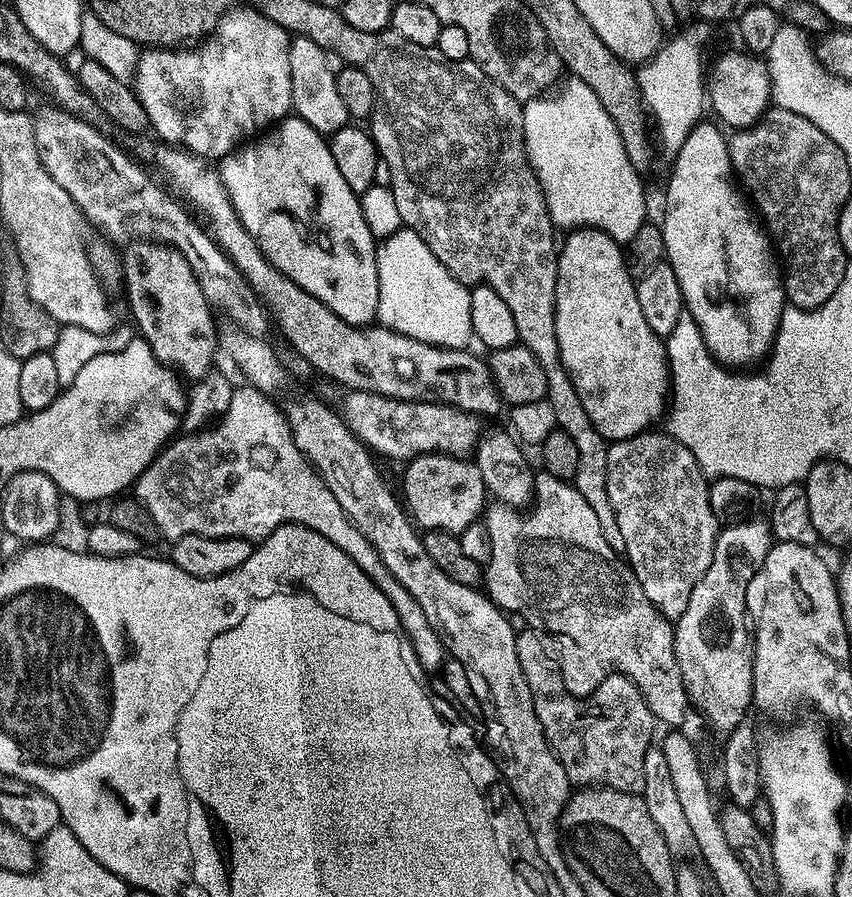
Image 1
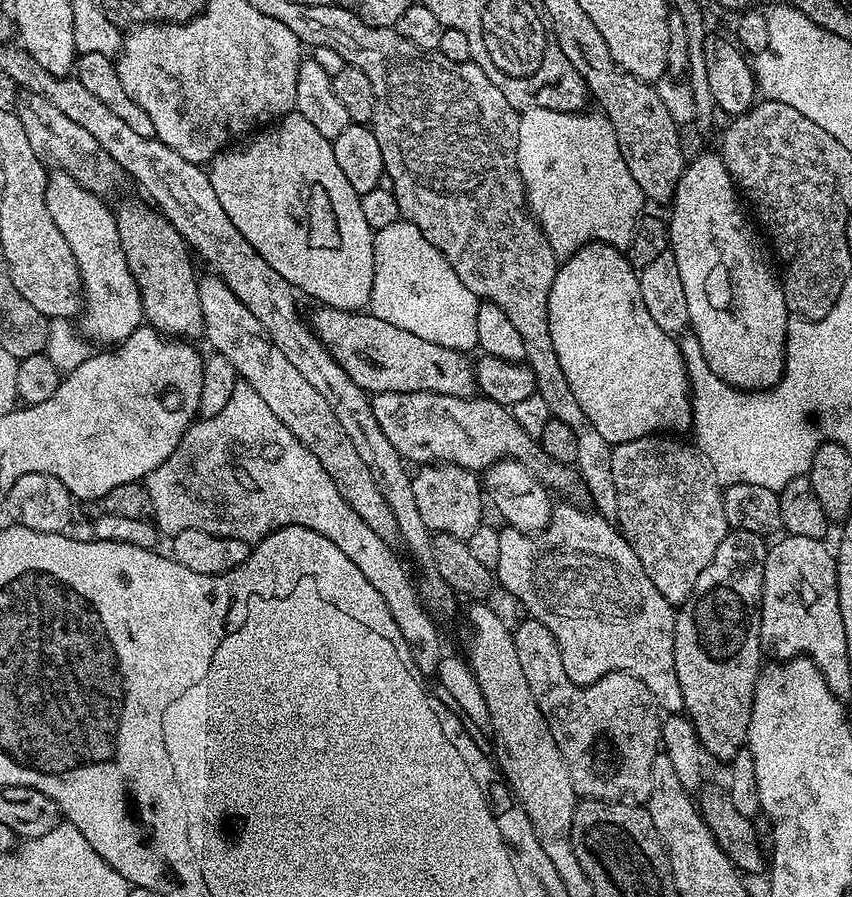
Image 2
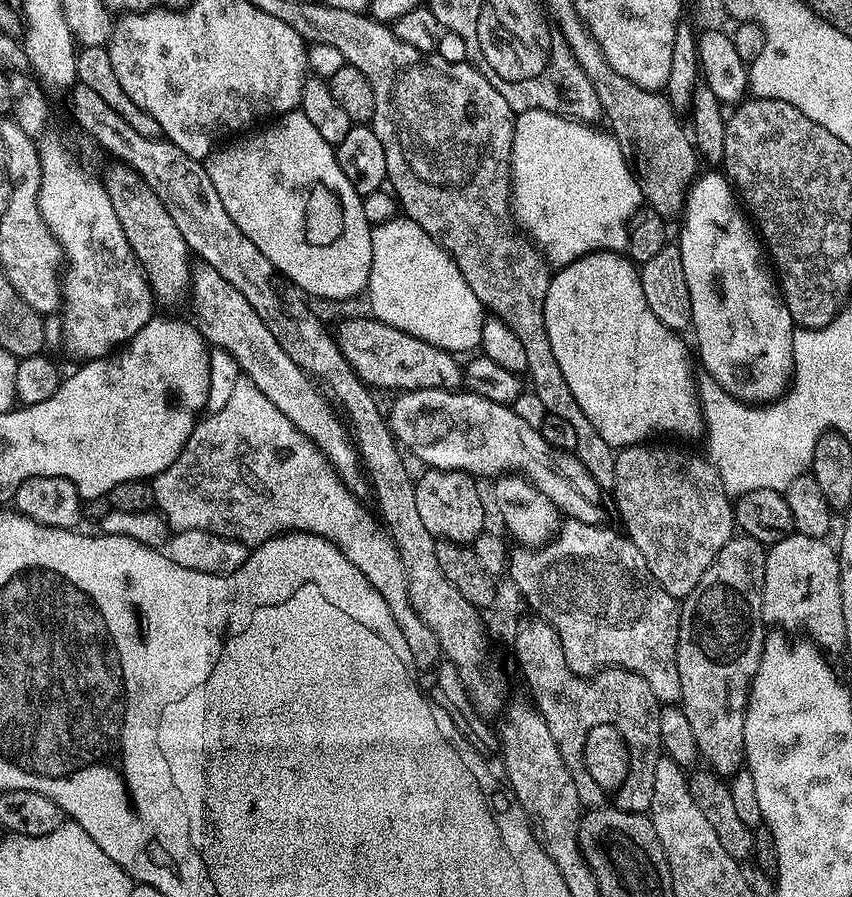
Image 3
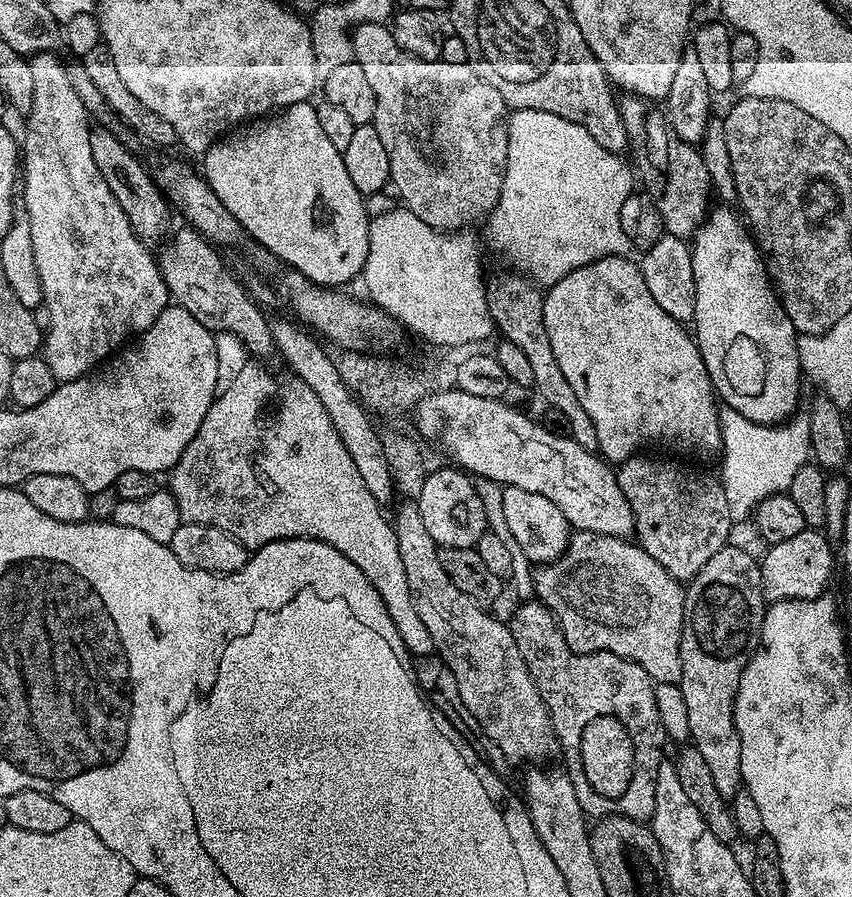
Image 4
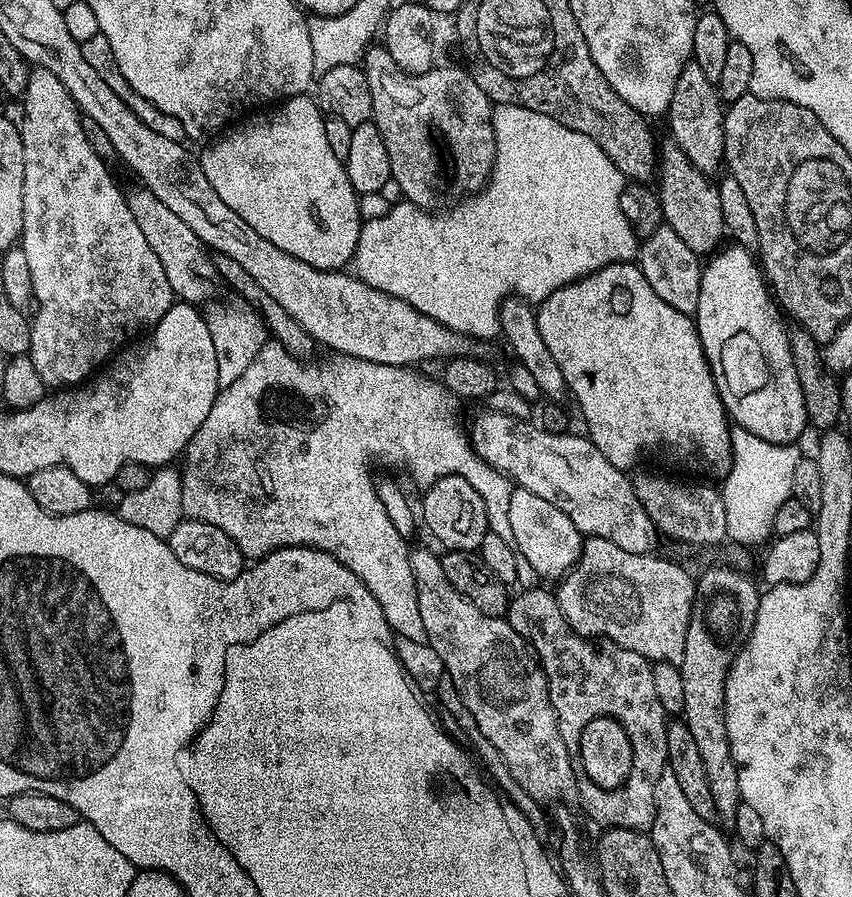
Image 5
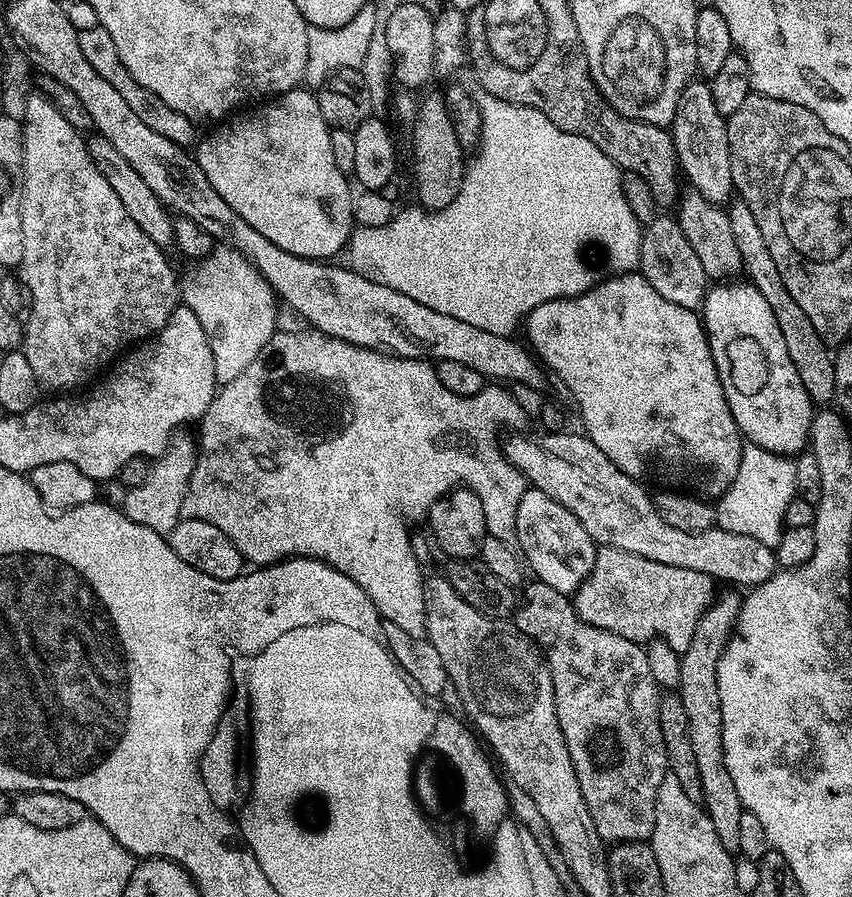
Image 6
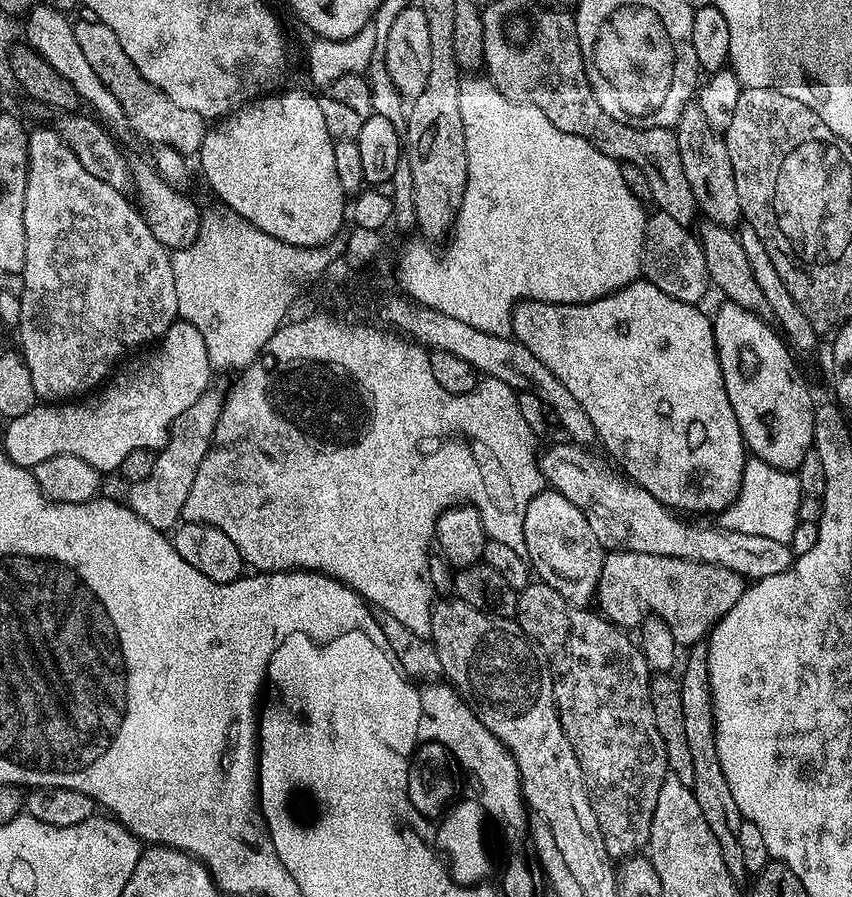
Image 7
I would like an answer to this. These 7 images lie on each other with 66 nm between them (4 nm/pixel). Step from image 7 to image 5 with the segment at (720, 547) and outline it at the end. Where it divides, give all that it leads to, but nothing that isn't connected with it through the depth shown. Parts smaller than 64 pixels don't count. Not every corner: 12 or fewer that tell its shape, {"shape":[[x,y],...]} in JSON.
{"shape":[[484,410],[480,459],[581,535],[651,555],[629,475],[585,435]]}

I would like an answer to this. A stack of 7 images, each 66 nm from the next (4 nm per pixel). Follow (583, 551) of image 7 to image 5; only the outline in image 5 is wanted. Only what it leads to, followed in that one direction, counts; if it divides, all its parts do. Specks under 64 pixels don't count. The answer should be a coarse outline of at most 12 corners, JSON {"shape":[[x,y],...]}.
{"shape":[[513,487],[511,543],[537,577],[578,562],[585,537],[537,494]]}

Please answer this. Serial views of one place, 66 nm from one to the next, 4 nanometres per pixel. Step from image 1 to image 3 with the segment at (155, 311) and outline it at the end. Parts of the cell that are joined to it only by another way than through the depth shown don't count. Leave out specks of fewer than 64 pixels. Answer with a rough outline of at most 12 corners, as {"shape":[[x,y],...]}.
{"shape":[[129,164],[102,183],[153,293],[190,286],[190,253]]}

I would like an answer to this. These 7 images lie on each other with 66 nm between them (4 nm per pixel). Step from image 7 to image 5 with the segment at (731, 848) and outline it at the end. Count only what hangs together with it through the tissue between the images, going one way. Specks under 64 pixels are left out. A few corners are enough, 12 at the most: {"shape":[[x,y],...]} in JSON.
{"shape":[[708,568],[678,666],[716,815],[741,804],[724,687],[761,589]]}

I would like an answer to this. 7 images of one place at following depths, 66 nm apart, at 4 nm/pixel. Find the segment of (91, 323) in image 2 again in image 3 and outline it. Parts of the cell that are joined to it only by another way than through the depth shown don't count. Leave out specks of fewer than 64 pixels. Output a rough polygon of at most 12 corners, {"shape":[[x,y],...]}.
{"shape":[[41,143],[38,210],[62,253],[62,347],[101,360],[154,293],[103,183]]}

